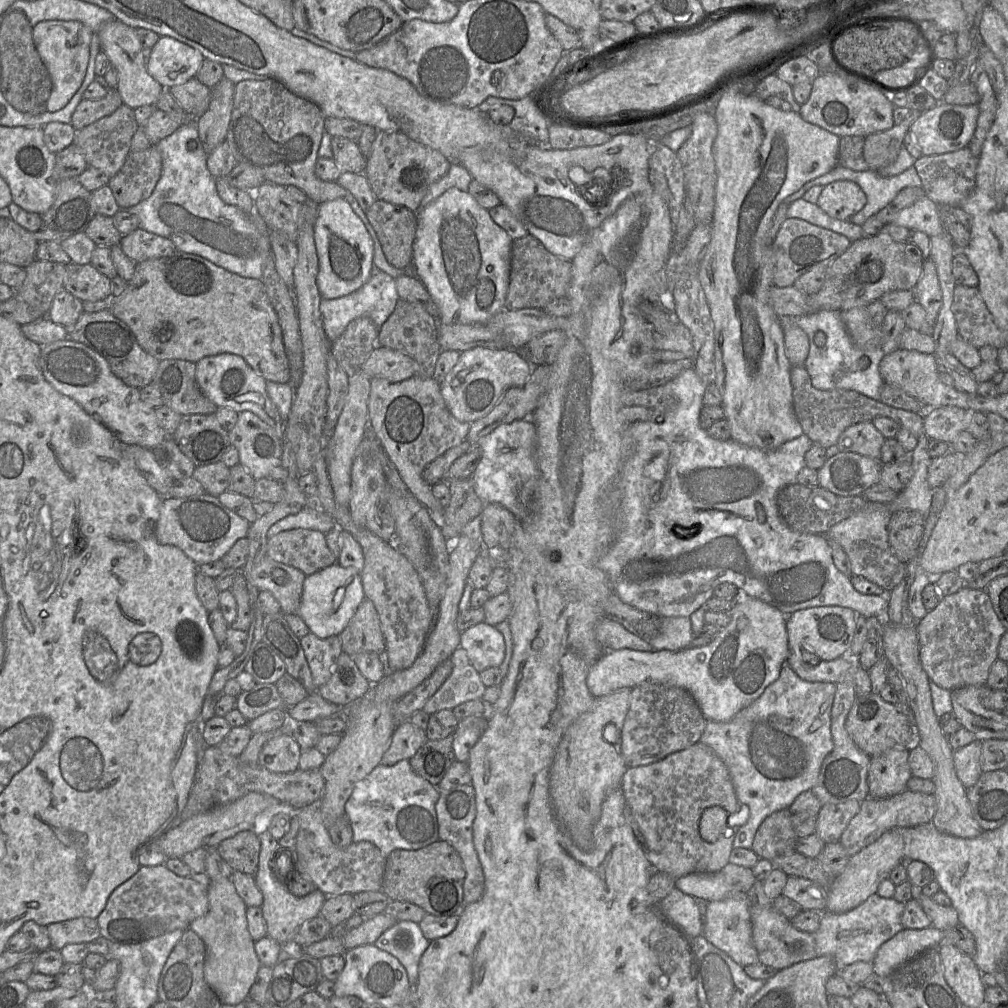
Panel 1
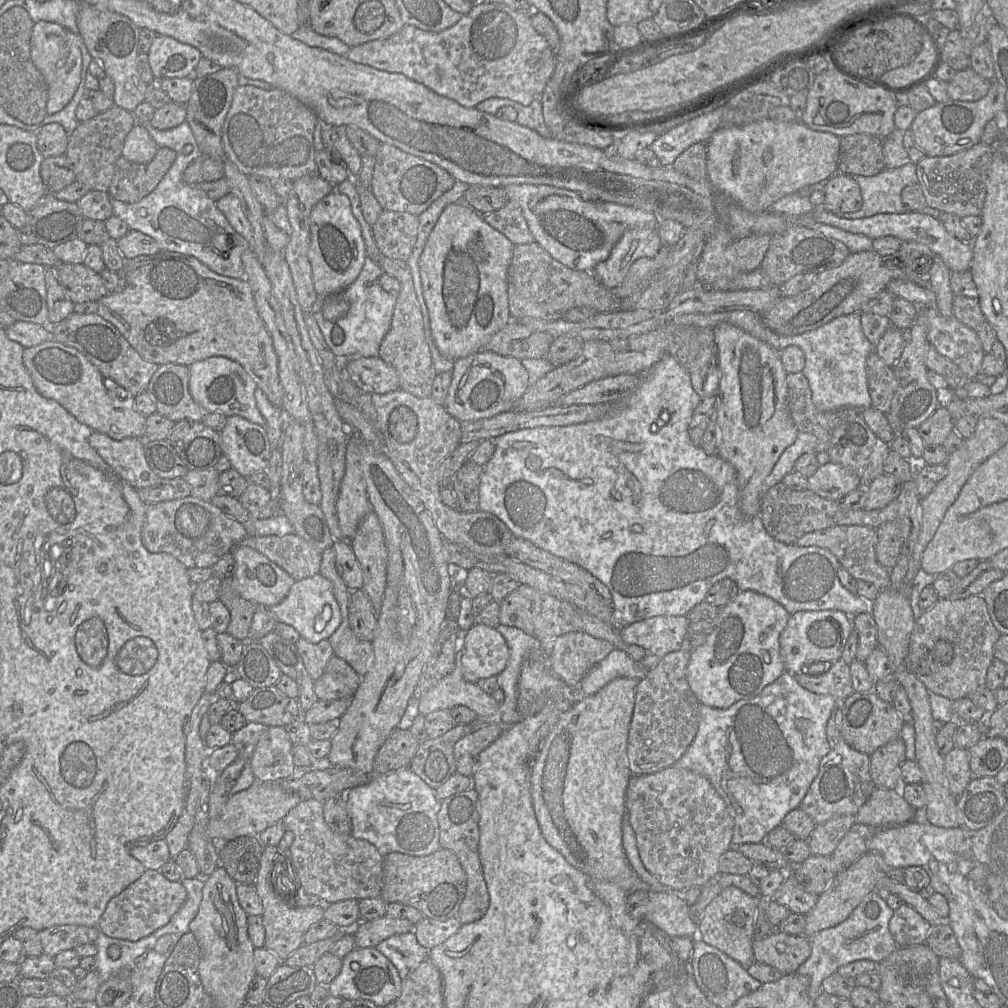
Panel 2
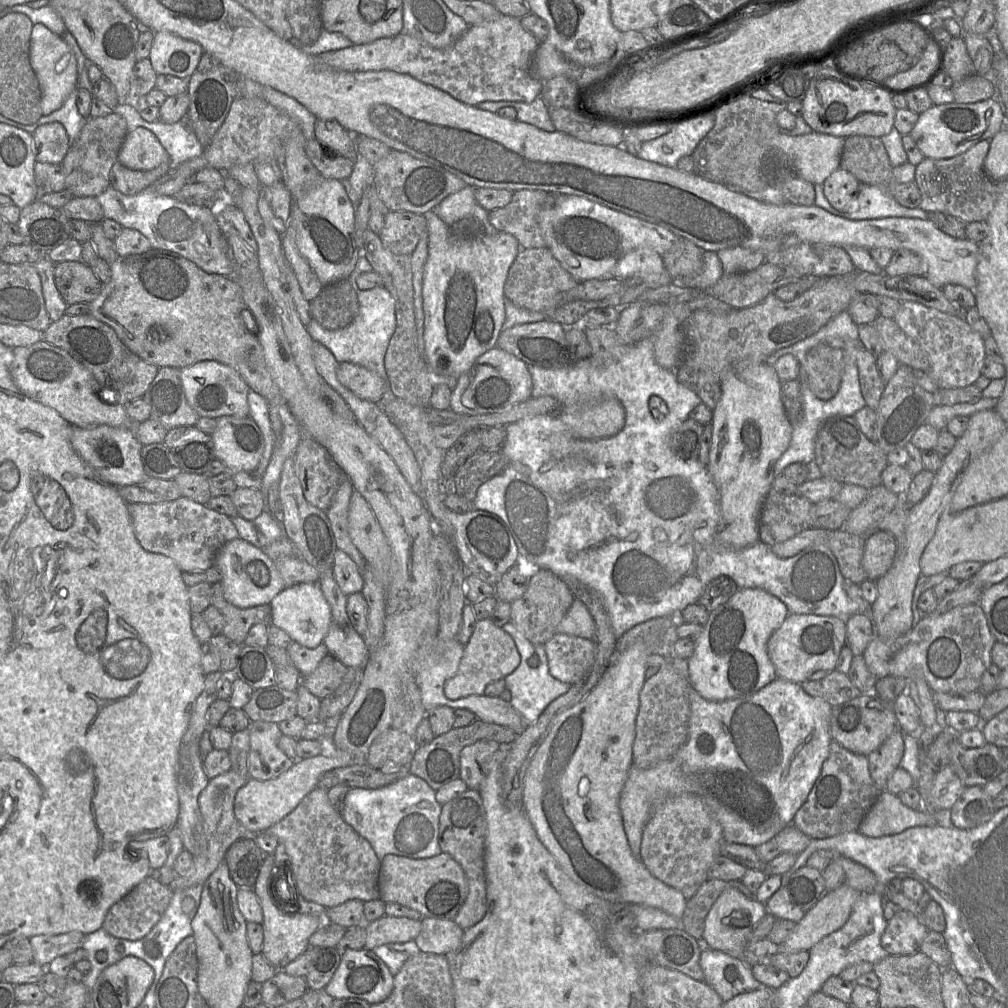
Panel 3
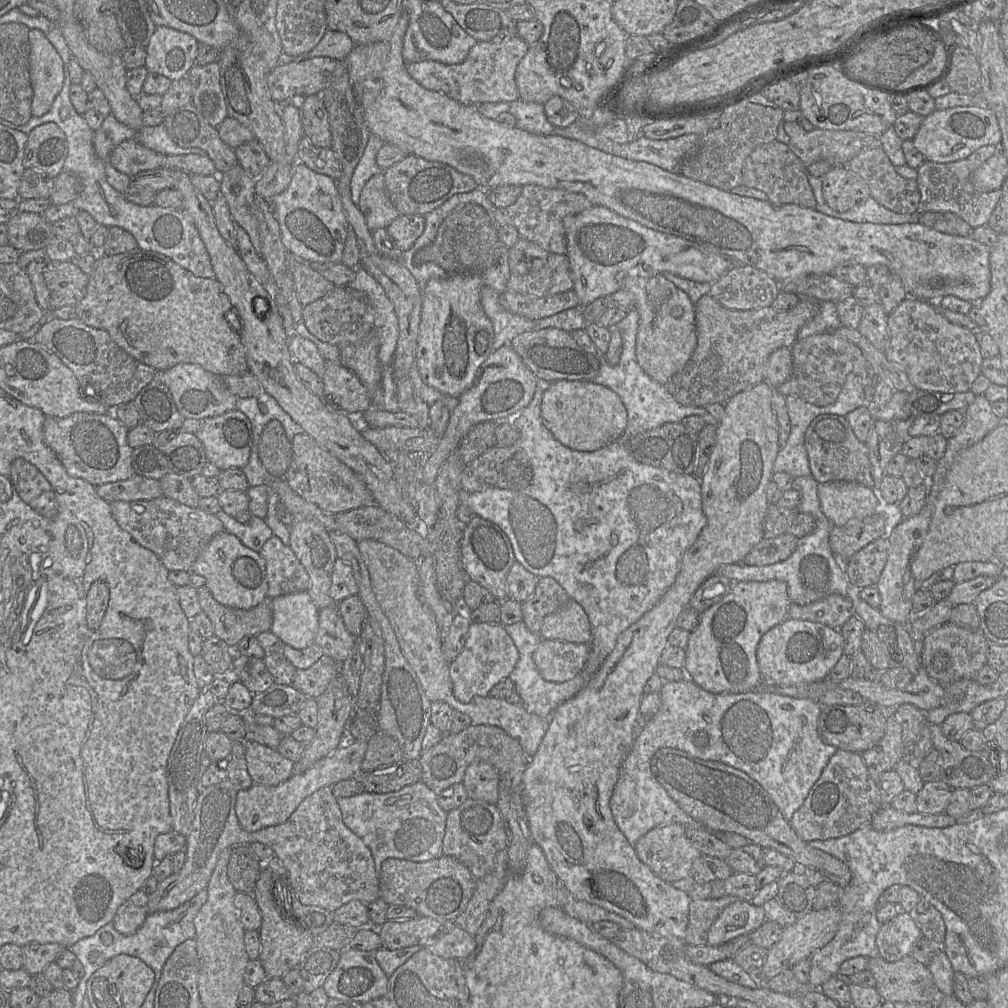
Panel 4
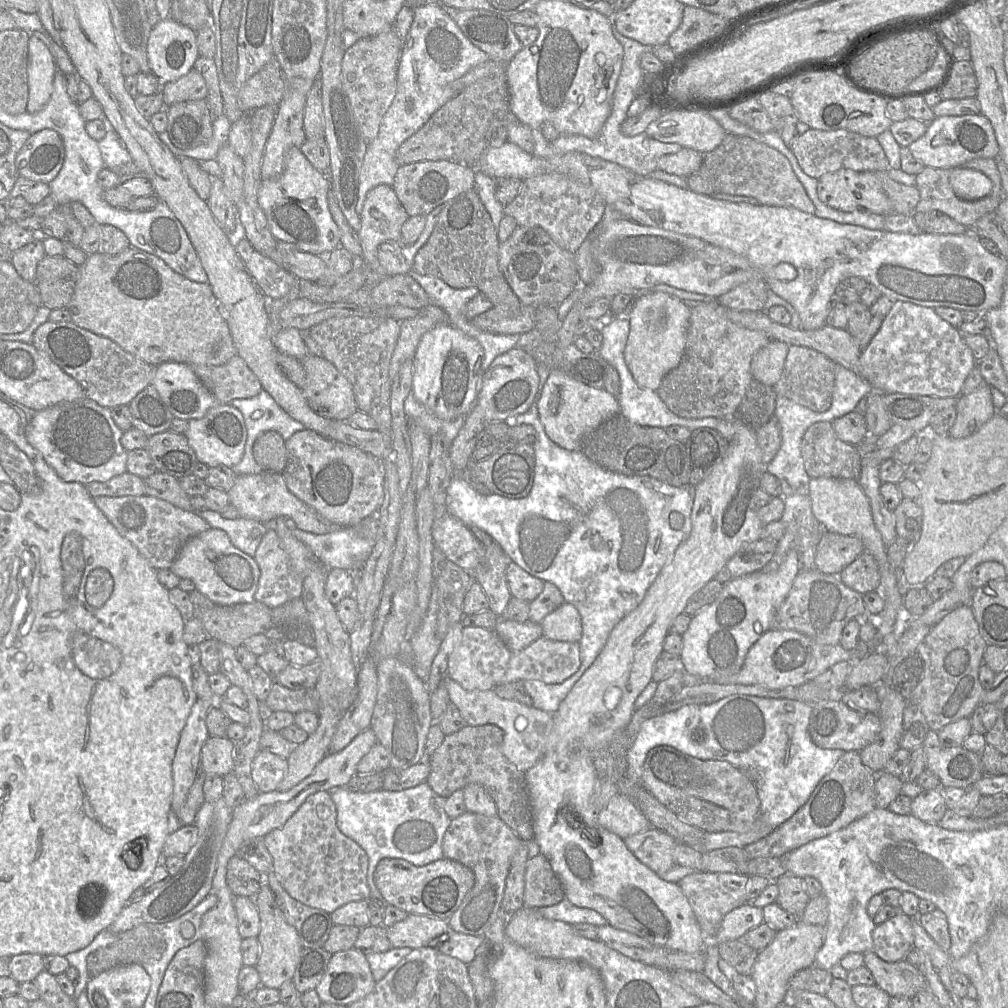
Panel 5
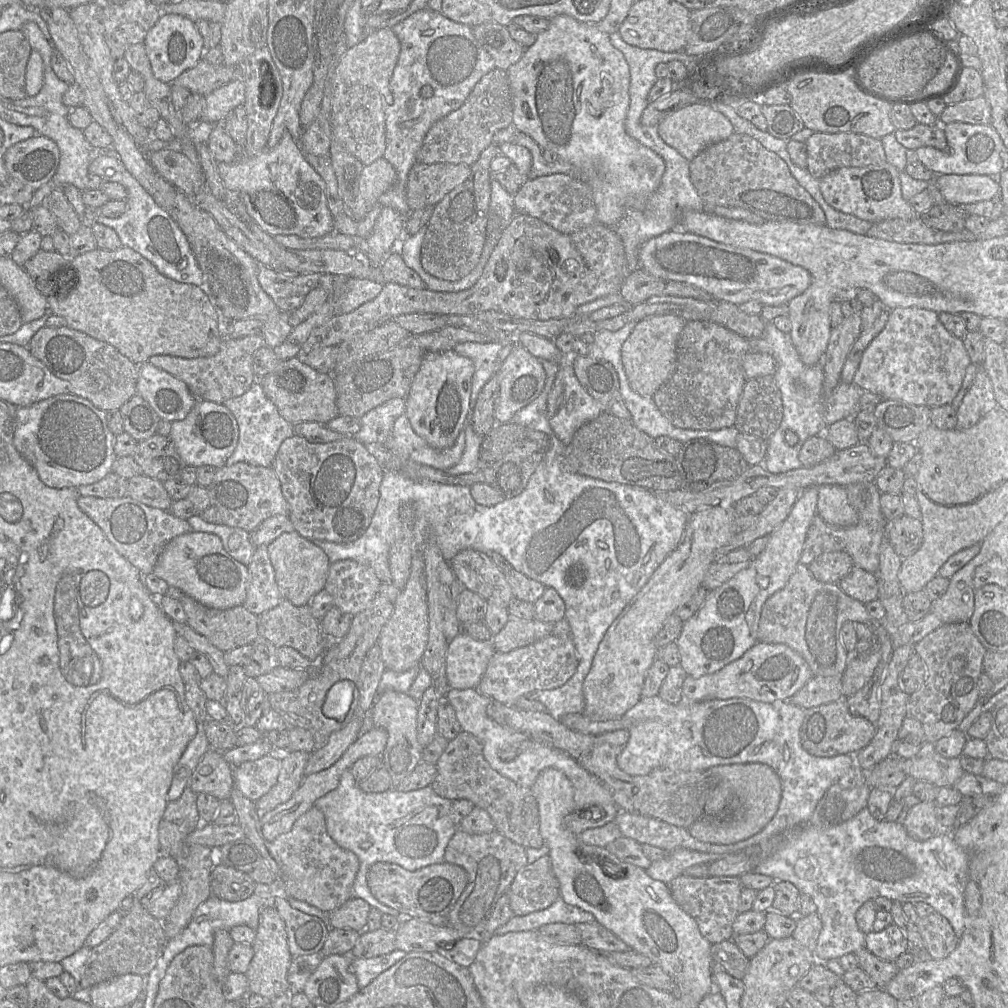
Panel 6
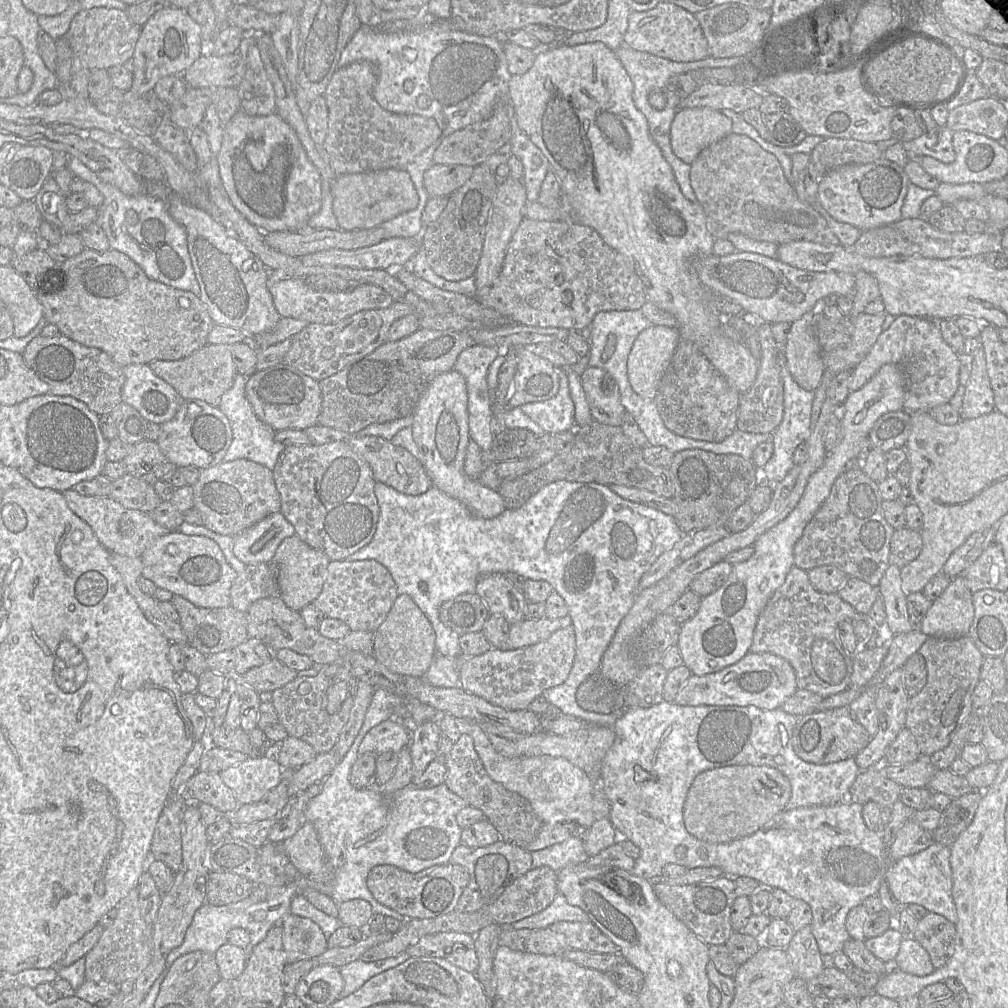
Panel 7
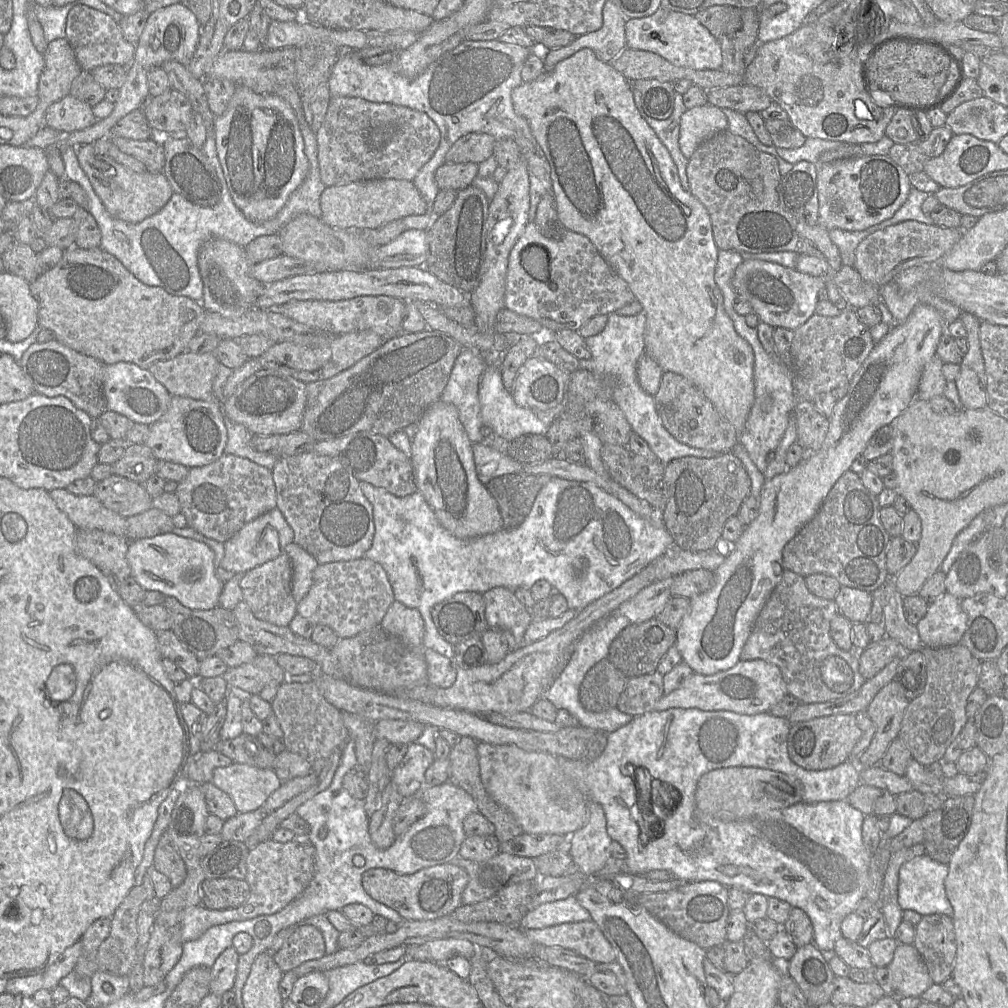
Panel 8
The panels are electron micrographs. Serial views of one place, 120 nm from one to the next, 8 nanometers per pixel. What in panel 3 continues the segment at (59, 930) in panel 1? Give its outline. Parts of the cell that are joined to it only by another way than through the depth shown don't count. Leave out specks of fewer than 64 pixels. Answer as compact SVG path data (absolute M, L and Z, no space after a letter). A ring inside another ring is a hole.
M71 931L57 935L37 935L29 938L33 948L33 962L46 967L56 957L82 948L85 935L79 931Z

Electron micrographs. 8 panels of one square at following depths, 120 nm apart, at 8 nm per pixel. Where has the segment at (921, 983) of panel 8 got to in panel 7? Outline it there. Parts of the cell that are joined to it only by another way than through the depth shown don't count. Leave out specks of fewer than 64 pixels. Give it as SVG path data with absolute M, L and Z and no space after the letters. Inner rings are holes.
M913 937L903 938L895 960L899 969L909 974L925 976L935 970L928 952Z

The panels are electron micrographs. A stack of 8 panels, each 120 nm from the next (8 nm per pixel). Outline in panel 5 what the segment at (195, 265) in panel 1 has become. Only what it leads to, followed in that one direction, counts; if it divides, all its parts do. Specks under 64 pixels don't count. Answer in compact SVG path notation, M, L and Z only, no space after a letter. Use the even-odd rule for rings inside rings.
M130 246L116 255L107 255L103 252L88 255L85 262L78 267L78 278L74 293L69 304L65 308L71 314L71 321L77 326L96 335L109 338L134 357L153 366L158 366L164 362L178 362L187 365L219 366L225 364L229 359L236 355L236 348L234 346L228 325L223 318L223 313L213 294L210 284L208 282L198 283L191 281L173 271L159 257L135 247ZM265 431L254 441L253 458L263 472L283 472L287 465L285 442L276 431Z

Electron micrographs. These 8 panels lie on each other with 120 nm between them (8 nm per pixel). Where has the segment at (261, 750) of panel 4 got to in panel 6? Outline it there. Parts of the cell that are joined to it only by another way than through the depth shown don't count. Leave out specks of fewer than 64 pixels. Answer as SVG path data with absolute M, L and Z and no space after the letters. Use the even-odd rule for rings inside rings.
M274 749L269 754L233 767L234 786L253 802L265 795L277 782L281 752Z

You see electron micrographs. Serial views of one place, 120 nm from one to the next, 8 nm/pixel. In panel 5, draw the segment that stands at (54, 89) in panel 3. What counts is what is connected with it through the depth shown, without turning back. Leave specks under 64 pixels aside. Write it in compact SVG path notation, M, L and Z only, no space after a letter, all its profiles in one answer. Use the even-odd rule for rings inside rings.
M30 35L28 43L28 61L27 61L27 76L28 76L28 103L26 111L34 113L47 104L52 91L53 79L56 71L56 62L49 48L36 36Z

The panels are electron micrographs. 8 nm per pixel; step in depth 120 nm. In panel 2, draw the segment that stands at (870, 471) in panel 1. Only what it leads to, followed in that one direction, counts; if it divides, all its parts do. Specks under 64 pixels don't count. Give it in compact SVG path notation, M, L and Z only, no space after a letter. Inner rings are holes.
M833 462L819 466L808 478L809 490L823 498L837 501L861 485L860 478L853 471Z

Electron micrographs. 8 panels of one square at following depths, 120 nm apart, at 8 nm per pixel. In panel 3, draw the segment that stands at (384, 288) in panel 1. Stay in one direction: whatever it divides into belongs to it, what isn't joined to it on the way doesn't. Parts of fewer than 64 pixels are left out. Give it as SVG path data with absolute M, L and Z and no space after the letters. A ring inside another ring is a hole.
M361 255L353 272L347 279L356 291L359 302L359 312L349 326L339 330L327 330L315 320L311 320L306 326L306 330L313 340L326 347L340 364L343 362L357 364L388 381L384 368L384 358L396 327L395 300L392 294L383 286L376 286L367 290L362 290L358 287L356 283L357 277L362 273L372 271L371 264L364 255Z

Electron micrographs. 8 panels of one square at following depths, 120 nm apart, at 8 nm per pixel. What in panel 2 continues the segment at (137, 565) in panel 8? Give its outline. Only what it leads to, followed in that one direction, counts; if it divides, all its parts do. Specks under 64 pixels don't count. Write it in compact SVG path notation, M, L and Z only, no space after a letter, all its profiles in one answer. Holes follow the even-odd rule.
M248 543L237 545L230 552L235 561L235 588L242 598L270 608L287 597L296 581L279 565Z

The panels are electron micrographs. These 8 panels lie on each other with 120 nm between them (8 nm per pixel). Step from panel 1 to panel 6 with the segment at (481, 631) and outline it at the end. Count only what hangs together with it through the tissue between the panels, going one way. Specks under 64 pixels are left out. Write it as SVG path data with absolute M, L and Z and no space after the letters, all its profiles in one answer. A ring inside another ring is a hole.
M459 633L446 652L446 677L450 688L476 688L491 657L496 652L491 641L479 641Z

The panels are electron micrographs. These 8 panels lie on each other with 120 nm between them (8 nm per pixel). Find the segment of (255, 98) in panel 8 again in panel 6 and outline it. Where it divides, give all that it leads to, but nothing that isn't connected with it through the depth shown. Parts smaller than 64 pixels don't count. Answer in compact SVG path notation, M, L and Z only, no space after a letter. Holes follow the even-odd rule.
M285 132L276 146L265 149L254 157L242 156L240 149L240 156L235 162L217 163L217 170L226 190L243 203L251 222L270 236L296 235L301 238L315 238L333 231L333 217L327 206L325 182L306 161L299 143L288 132Z

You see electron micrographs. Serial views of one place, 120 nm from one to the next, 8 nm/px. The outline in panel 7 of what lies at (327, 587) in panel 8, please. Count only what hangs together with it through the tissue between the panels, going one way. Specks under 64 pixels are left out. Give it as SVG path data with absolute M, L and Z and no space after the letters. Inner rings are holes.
M330 560L318 597L313 601L324 617L339 619L350 631L375 632L398 596L388 570L375 560Z

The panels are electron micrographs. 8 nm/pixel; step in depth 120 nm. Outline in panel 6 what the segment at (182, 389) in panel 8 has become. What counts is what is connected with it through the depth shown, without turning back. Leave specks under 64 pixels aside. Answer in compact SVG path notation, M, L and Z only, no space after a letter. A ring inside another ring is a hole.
M259 333L239 339L225 338L219 351L213 356L189 359L156 355L150 357L148 362L184 382L197 400L223 404L230 398L243 395L254 382L258 381L252 369L252 356L263 346L265 342Z

